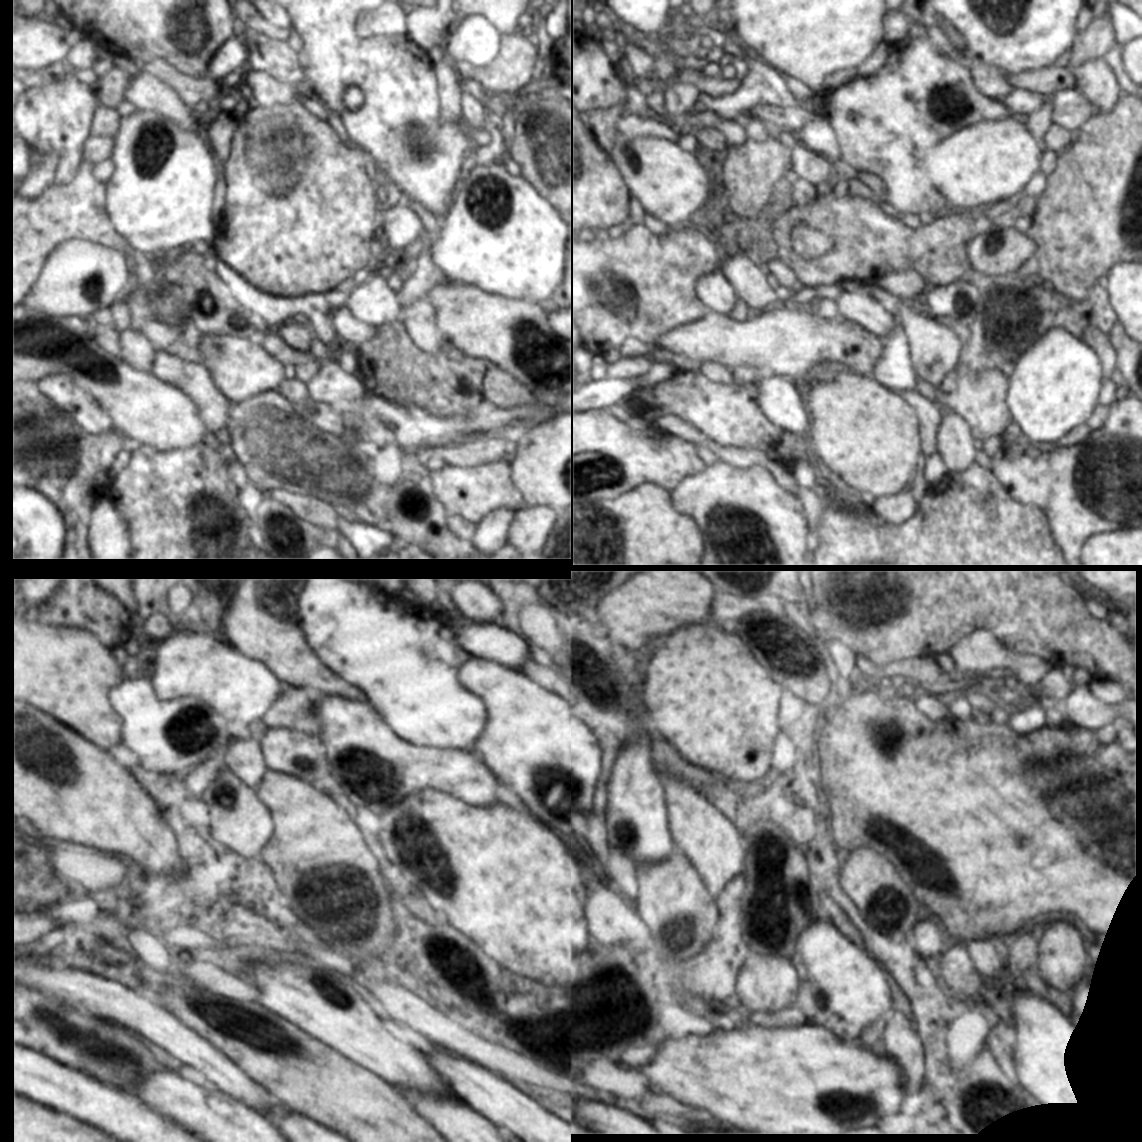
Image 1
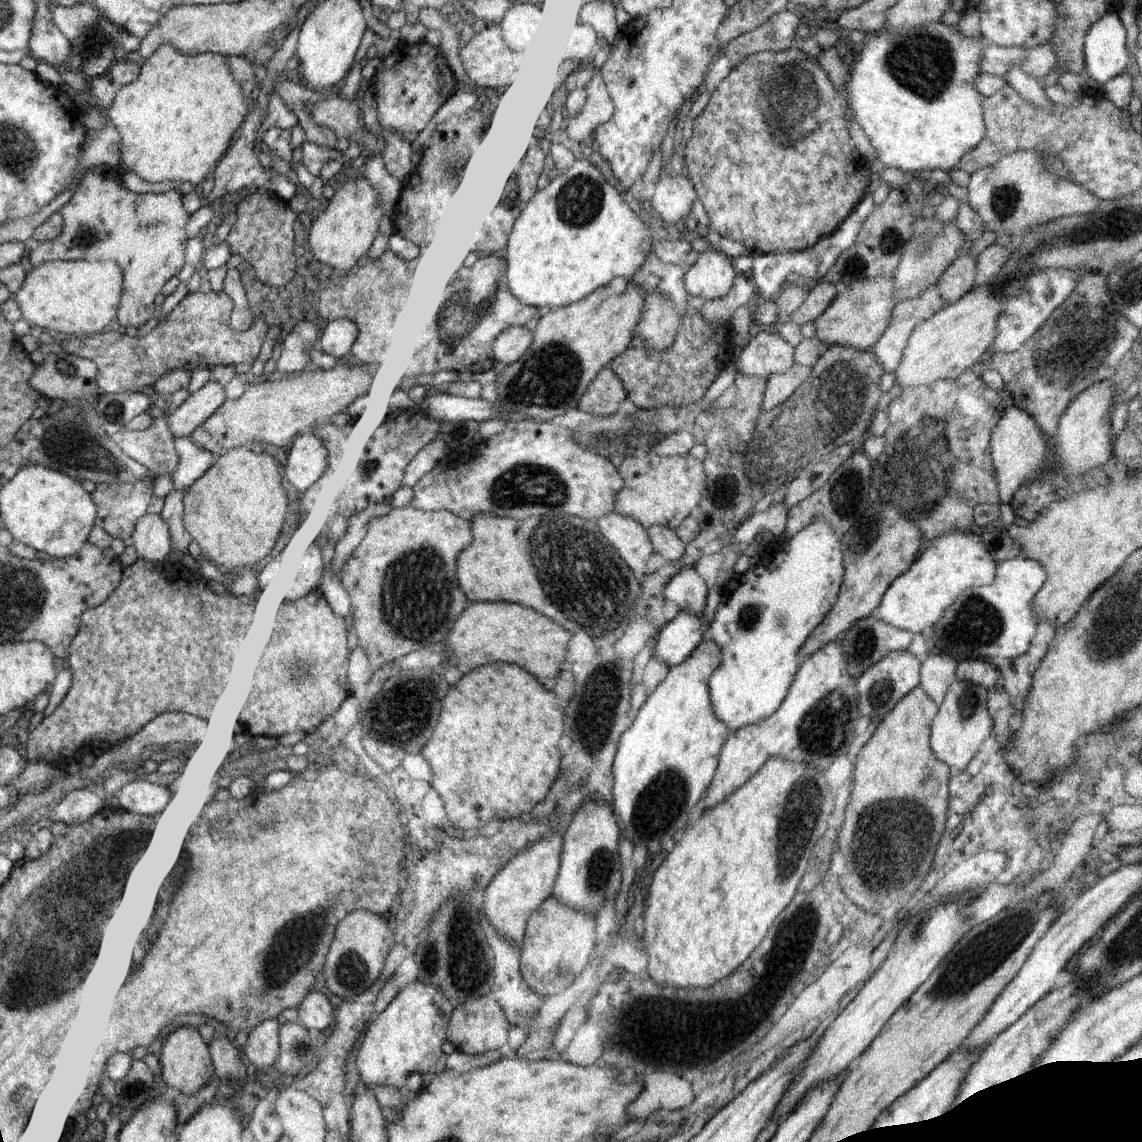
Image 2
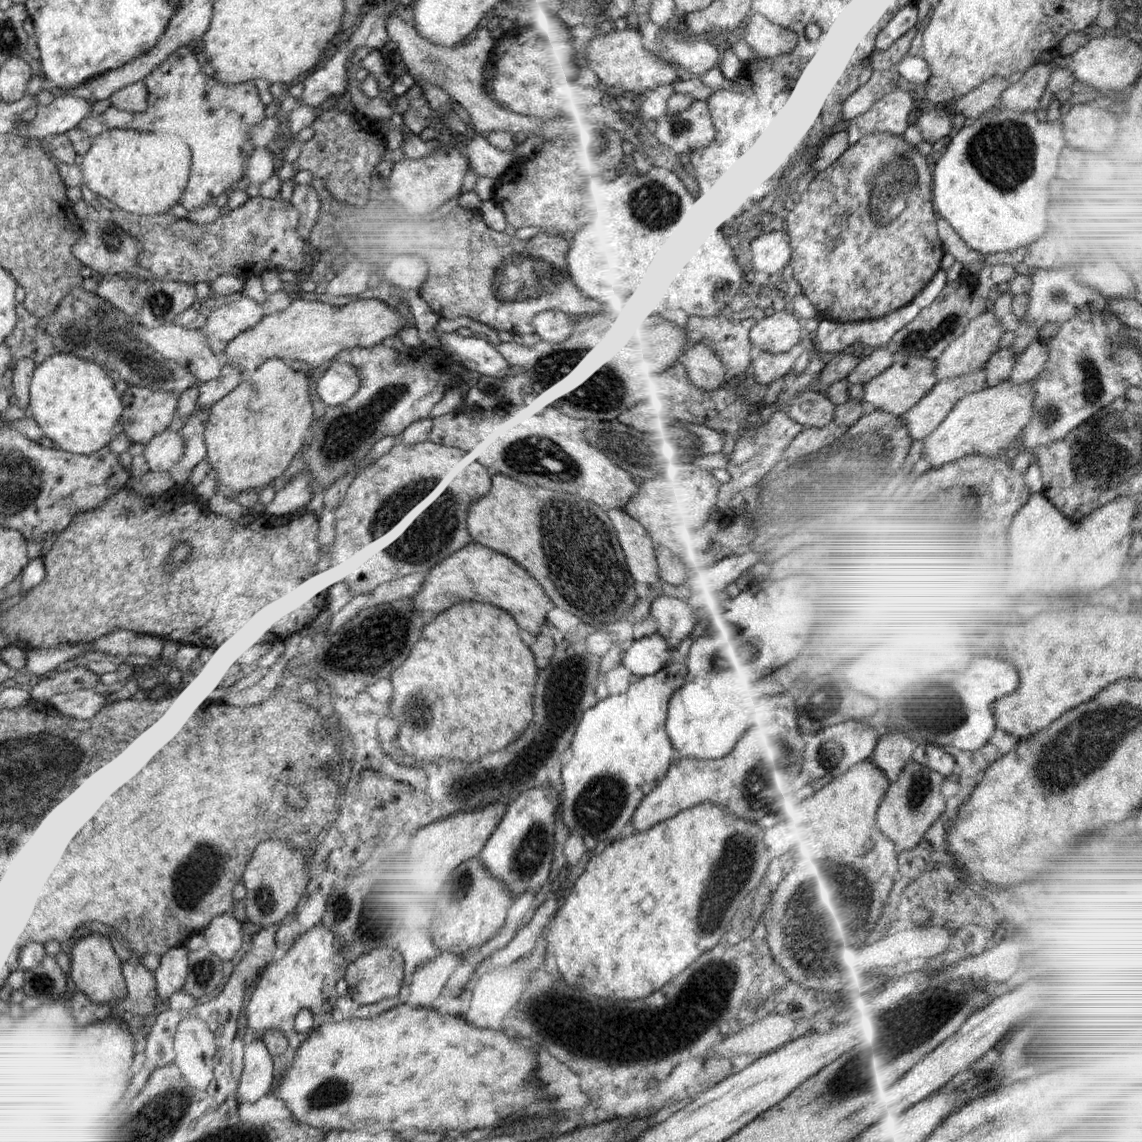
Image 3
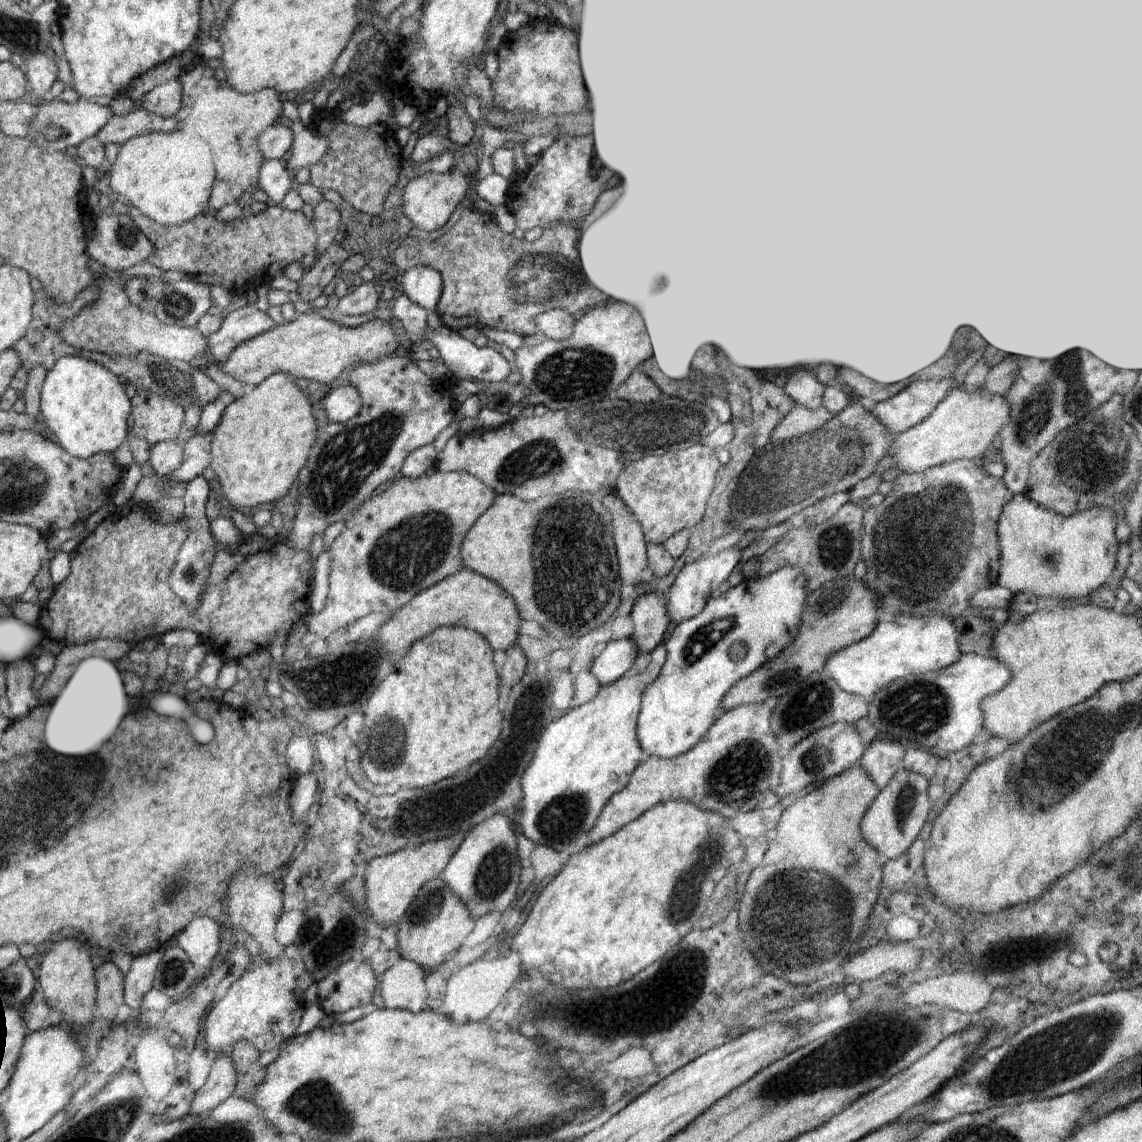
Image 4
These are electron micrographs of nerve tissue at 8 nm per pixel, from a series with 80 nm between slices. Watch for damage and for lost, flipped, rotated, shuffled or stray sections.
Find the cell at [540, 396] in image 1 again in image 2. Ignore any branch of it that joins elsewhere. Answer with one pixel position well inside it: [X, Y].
[571, 344]

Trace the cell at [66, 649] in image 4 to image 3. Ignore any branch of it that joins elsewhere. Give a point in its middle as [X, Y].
[39, 662]

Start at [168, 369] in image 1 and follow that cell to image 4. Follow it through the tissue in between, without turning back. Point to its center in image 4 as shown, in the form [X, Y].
[908, 409]

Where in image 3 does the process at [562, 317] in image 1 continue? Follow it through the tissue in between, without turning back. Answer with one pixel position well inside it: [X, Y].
[552, 327]

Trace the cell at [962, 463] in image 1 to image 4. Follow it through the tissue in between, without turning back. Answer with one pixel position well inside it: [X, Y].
[166, 457]

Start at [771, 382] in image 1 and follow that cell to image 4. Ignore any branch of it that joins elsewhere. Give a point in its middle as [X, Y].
[343, 403]

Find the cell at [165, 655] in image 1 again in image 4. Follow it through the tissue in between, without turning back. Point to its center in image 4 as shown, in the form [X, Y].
[928, 643]

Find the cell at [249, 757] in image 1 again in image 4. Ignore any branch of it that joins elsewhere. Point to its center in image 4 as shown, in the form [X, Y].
[883, 759]

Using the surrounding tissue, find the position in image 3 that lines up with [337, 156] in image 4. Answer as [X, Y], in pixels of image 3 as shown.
[314, 145]

